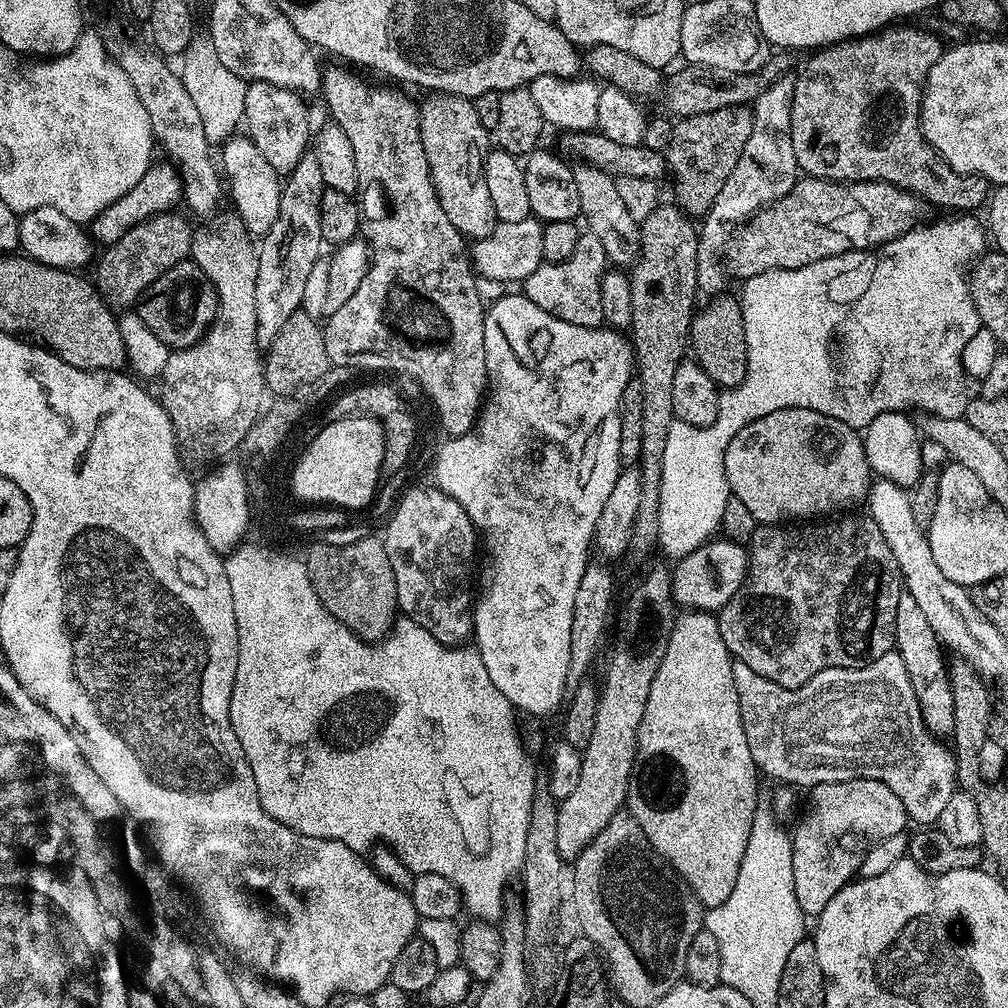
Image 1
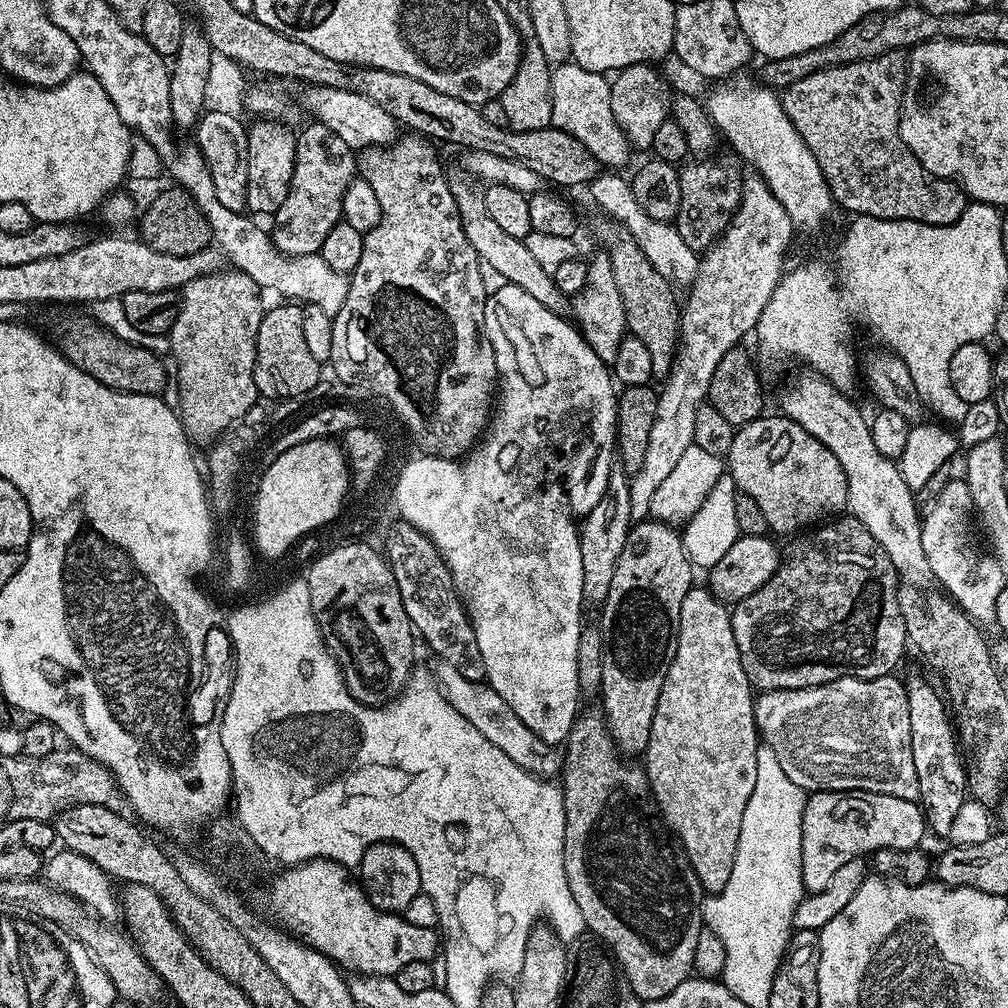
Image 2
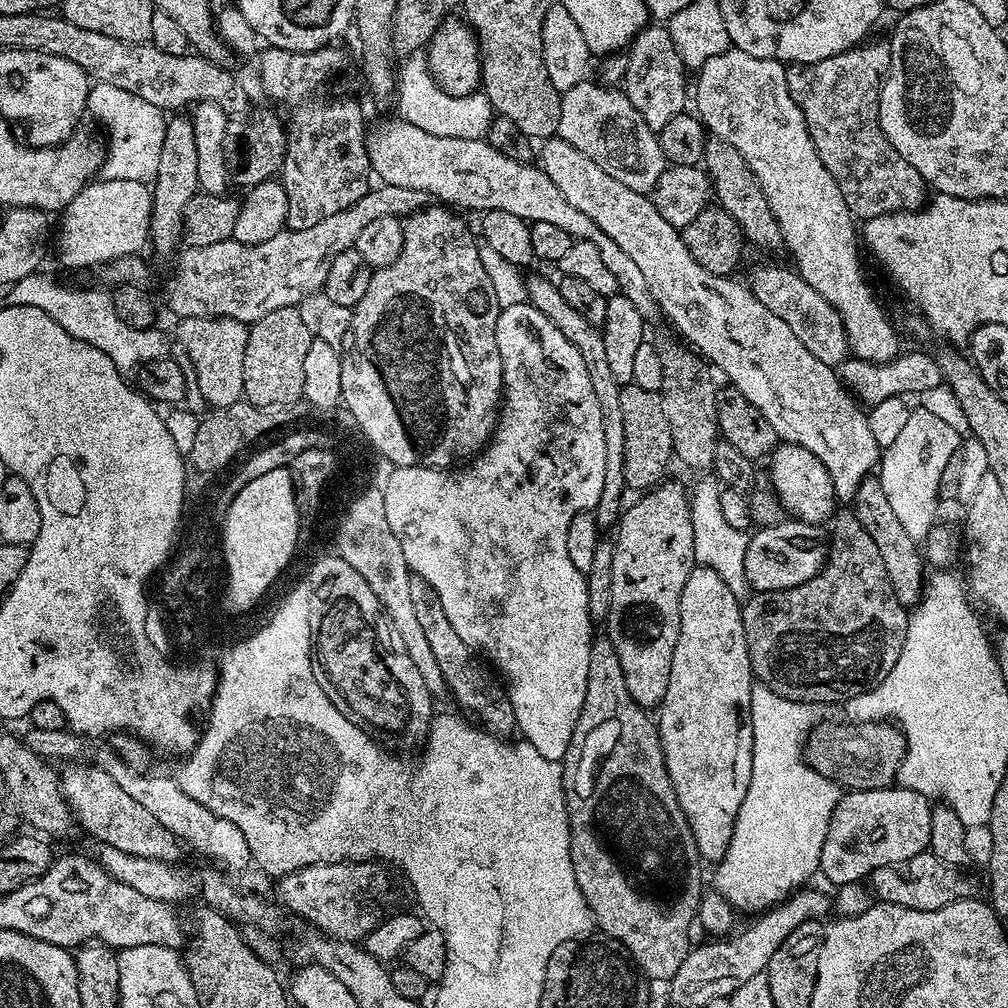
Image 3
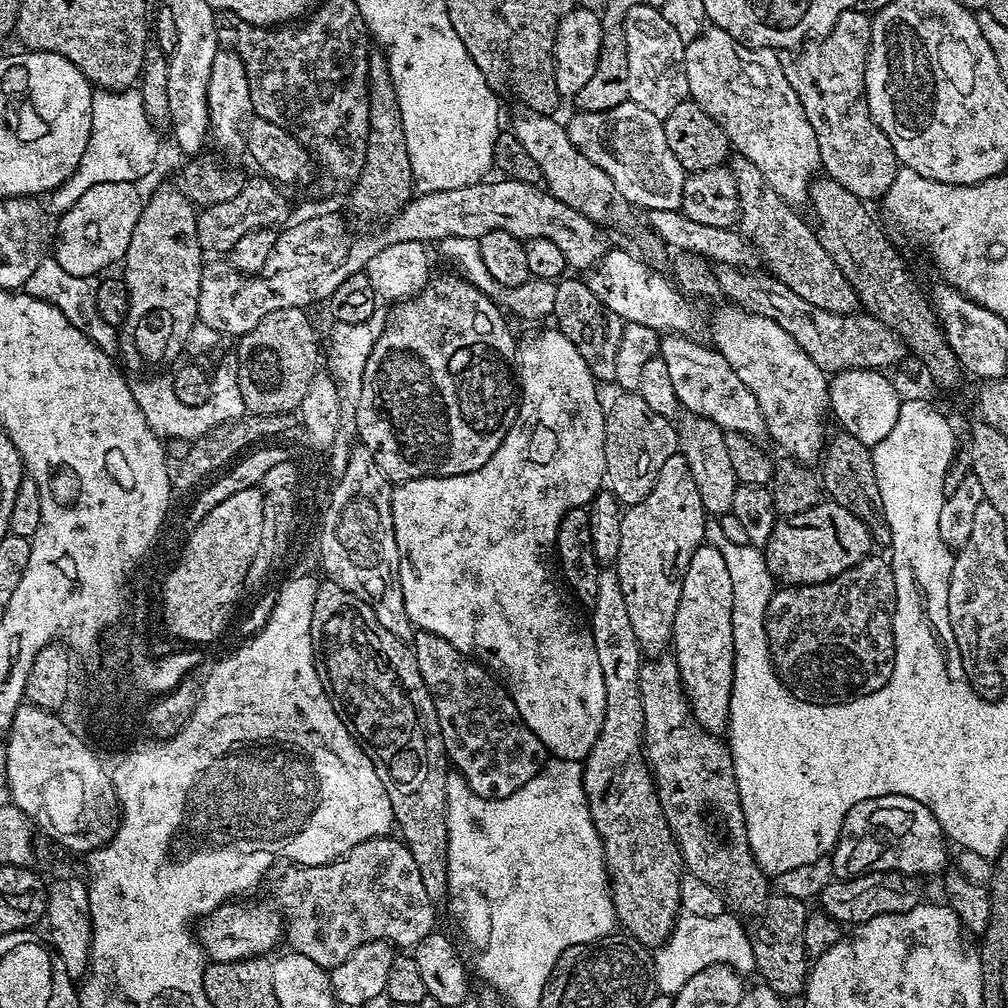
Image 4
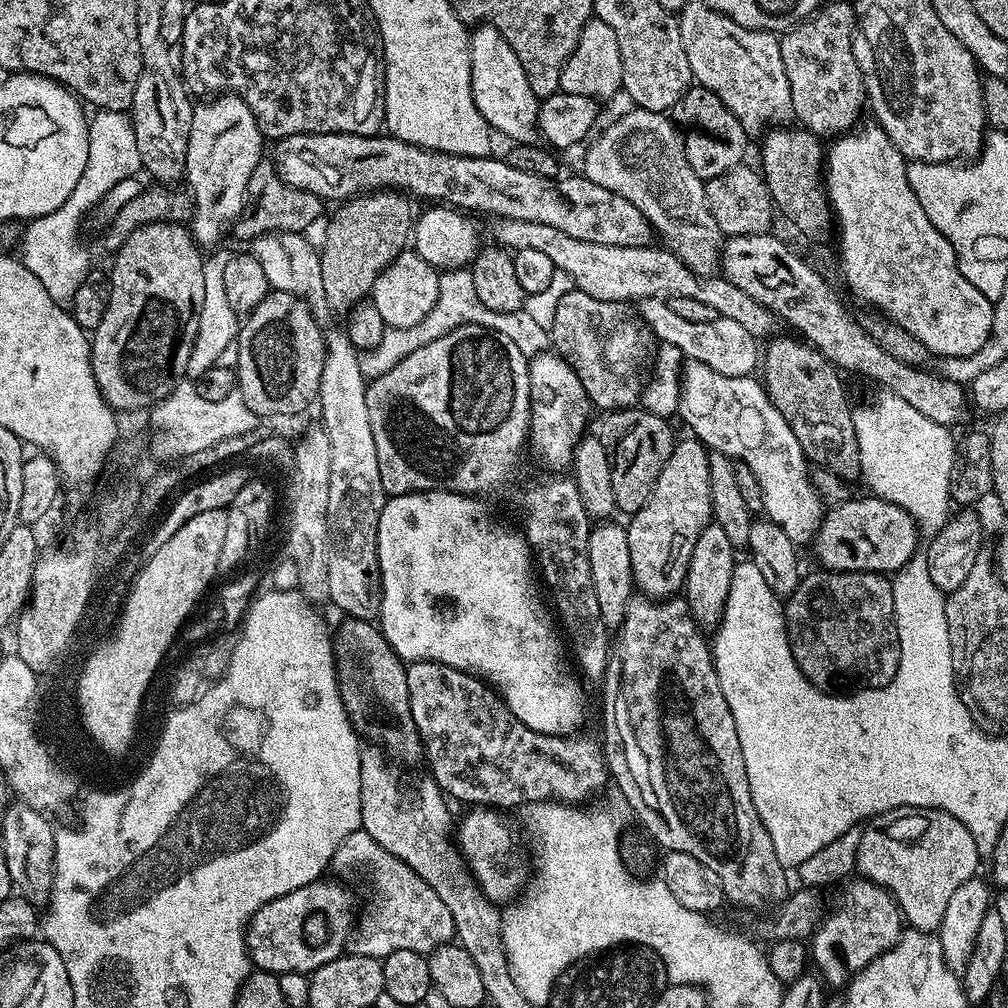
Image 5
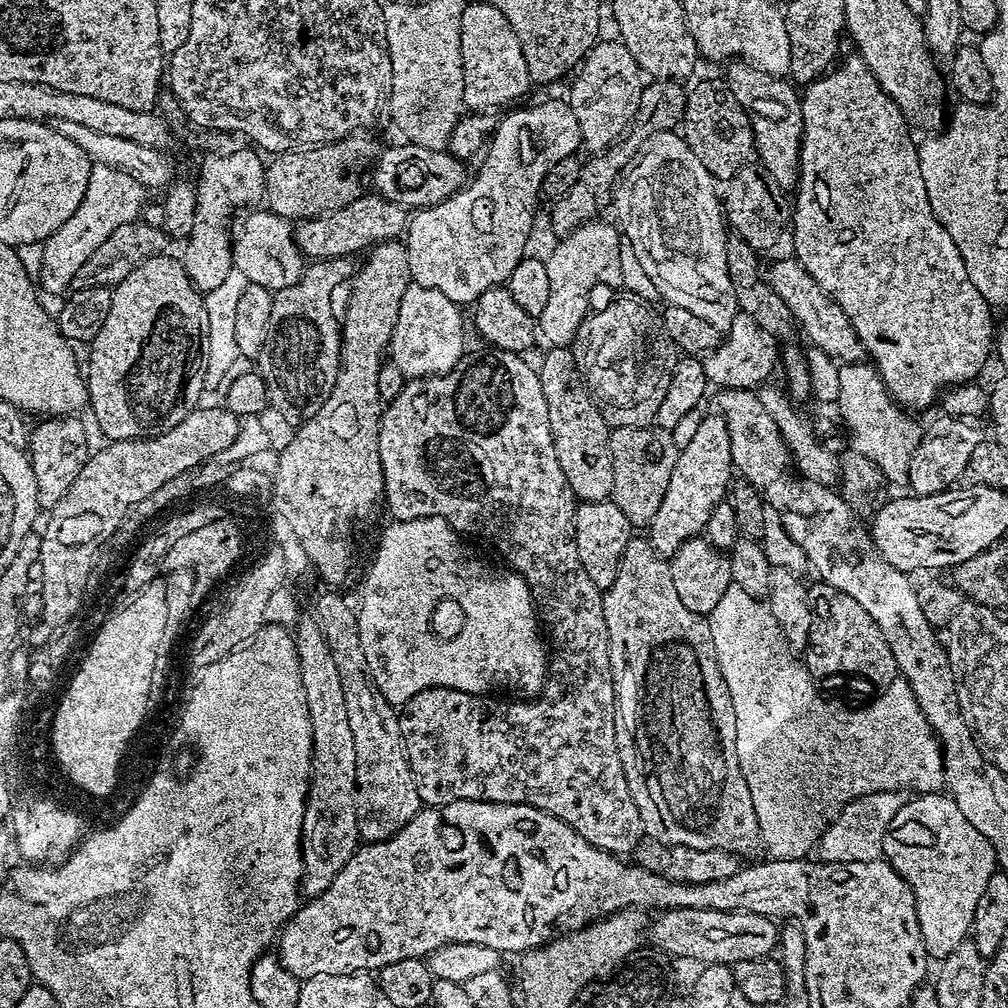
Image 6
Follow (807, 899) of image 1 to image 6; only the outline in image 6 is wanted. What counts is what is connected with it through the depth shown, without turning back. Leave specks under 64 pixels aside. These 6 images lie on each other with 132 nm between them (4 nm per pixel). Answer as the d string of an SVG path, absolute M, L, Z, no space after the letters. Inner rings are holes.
M925 792L911 798L905 799L898 814L890 818L890 826L882 838L883 859L887 860L890 866L894 866L894 870L898 870L898 874L910 886L918 910L918 930L922 930L922 942L929 957L939 962L948 957L956 947L956 932L962 931L963 928L965 931L966 928L966 910L973 907L974 901L980 897L981 887L998 868L995 863L990 862L988 840L982 838L978 830L970 826L970 822L966 822L962 810L958 810L951 796L940 792Z

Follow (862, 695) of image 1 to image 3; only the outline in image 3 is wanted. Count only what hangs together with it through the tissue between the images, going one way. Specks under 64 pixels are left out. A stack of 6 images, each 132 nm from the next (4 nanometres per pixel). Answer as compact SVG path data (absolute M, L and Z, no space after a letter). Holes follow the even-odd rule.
M892 722L817 723L806 737L804 759L818 774L836 781L844 790L886 788L904 761L904 734Z

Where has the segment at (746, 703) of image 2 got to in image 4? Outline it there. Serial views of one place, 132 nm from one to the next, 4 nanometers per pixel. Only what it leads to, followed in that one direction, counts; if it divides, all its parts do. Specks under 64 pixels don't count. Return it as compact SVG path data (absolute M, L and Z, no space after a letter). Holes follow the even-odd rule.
M703 543L694 550L690 566L682 578L682 598L674 614L671 651L678 662L692 717L707 732L720 734L728 727L730 696L734 682L734 626L732 607L734 586L722 550L715 544Z

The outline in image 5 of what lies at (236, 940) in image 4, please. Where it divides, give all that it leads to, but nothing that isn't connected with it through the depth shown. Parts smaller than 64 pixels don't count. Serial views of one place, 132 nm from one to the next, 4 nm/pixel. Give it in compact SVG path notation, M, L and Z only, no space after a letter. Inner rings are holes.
M329 878L315 880L285 896L266 902L248 922L244 933L244 942L248 950L249 961L259 971L283 974L302 972L311 974L326 962L336 960L345 951L348 937L354 931L354 912L352 916L352 896L340 884Z

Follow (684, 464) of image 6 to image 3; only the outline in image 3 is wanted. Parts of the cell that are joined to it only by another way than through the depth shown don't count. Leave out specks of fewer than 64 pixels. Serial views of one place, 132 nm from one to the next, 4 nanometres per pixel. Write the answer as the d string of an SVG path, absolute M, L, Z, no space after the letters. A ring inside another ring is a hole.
M661 483L659 486L645 491L641 500L630 503L623 509L615 529L614 543L612 546L612 573L614 582L610 582L610 610L606 621L606 635L610 643L614 646L614 654L618 654L618 662L622 666L622 674L626 678L626 690L630 690L630 698L639 708L645 710L655 709L662 702L666 694L666 685L670 682L670 662L674 658L674 646L678 642L678 630L680 629L680 603L682 602L682 586L686 586L686 578L690 578L692 569L697 567L696 555L694 554L694 522L692 521L692 505L689 493L684 492L680 484Z

